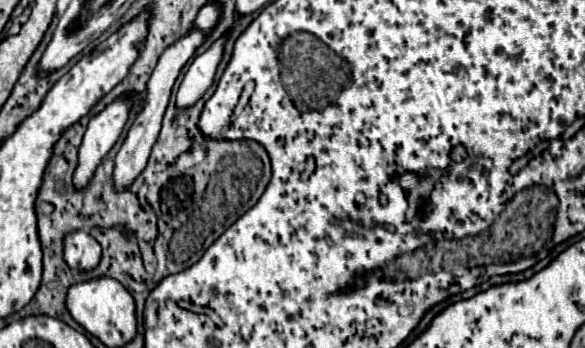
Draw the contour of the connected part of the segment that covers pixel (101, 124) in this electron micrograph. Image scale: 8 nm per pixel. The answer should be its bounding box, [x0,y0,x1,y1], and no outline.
[73,91,143,189]

